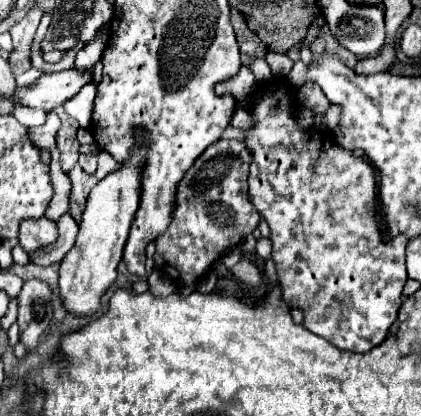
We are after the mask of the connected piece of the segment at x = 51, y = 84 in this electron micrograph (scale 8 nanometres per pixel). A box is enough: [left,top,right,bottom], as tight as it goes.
[18,70,92,112]

